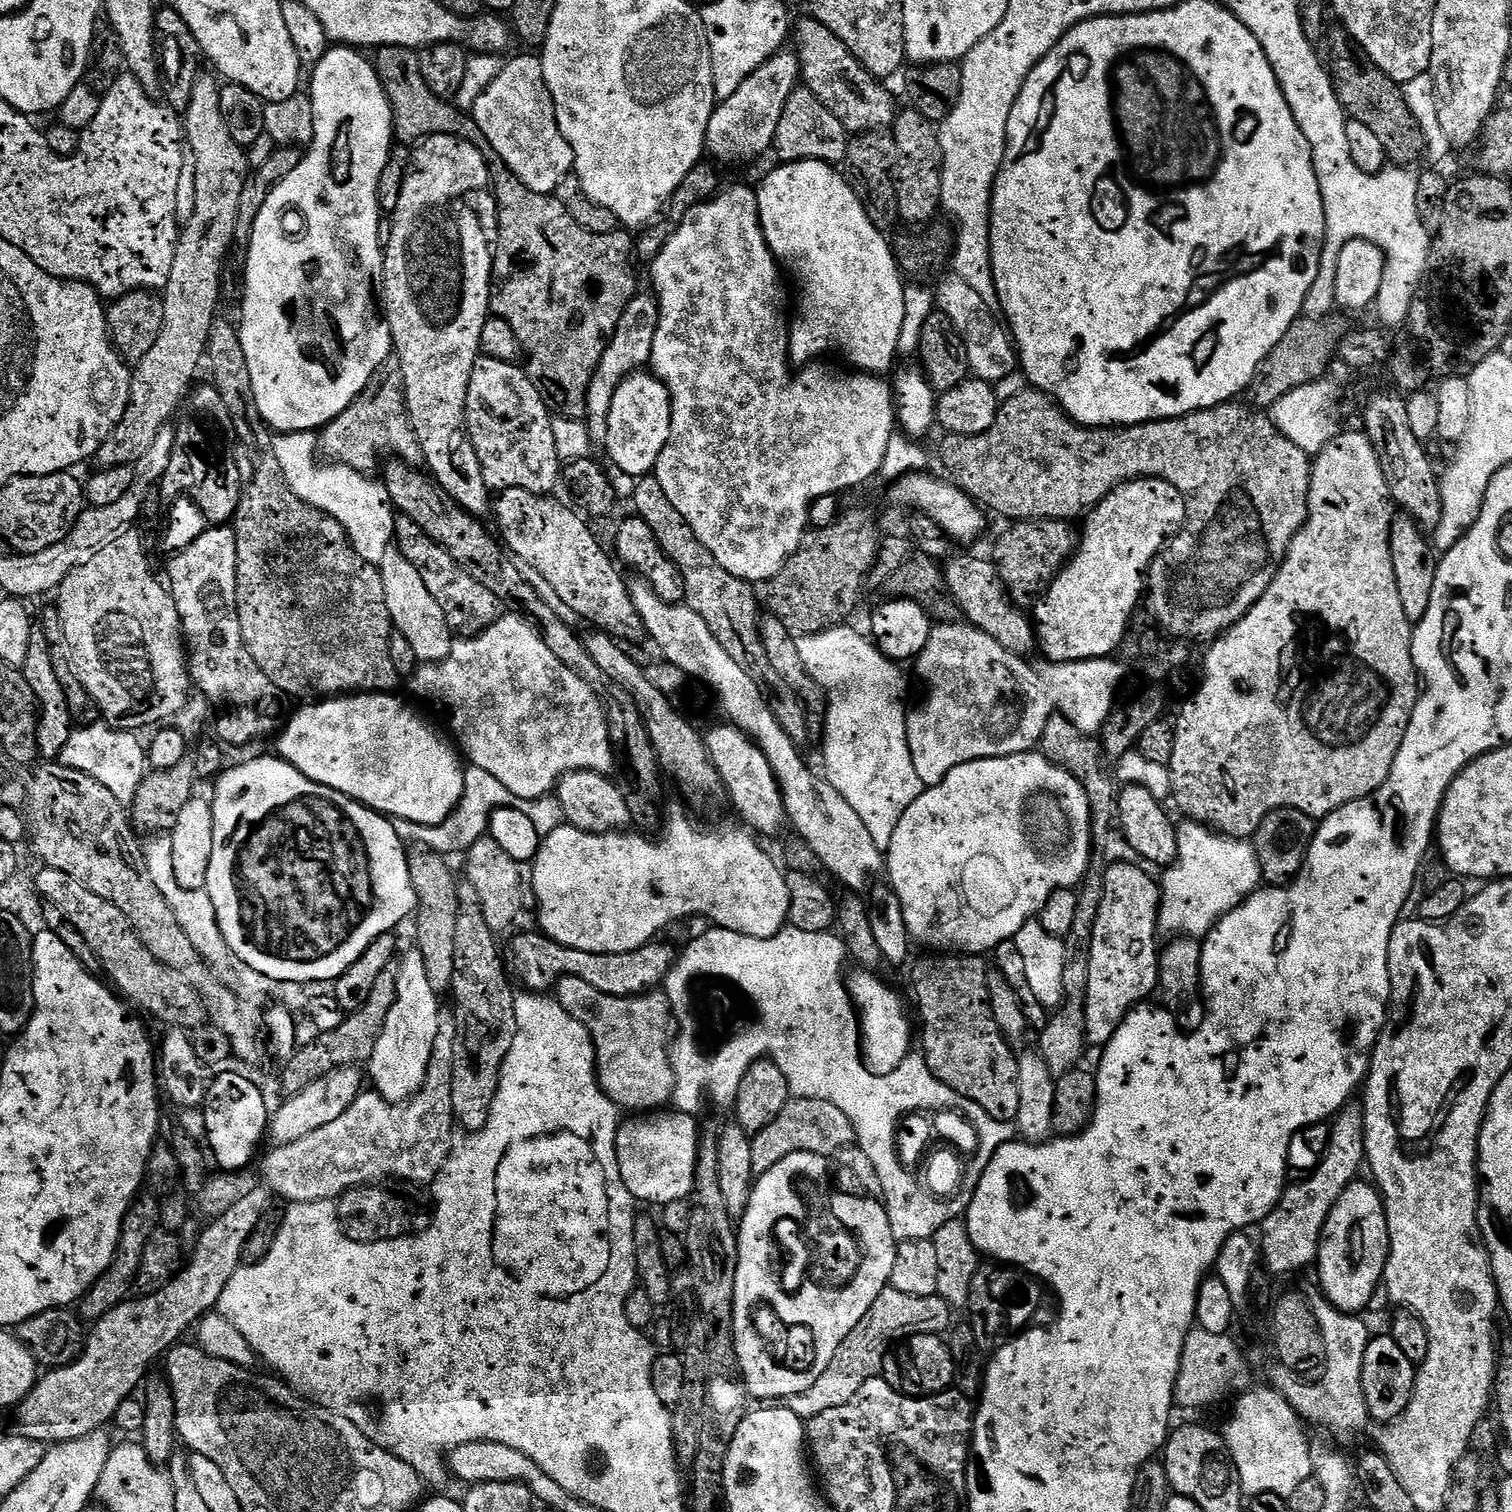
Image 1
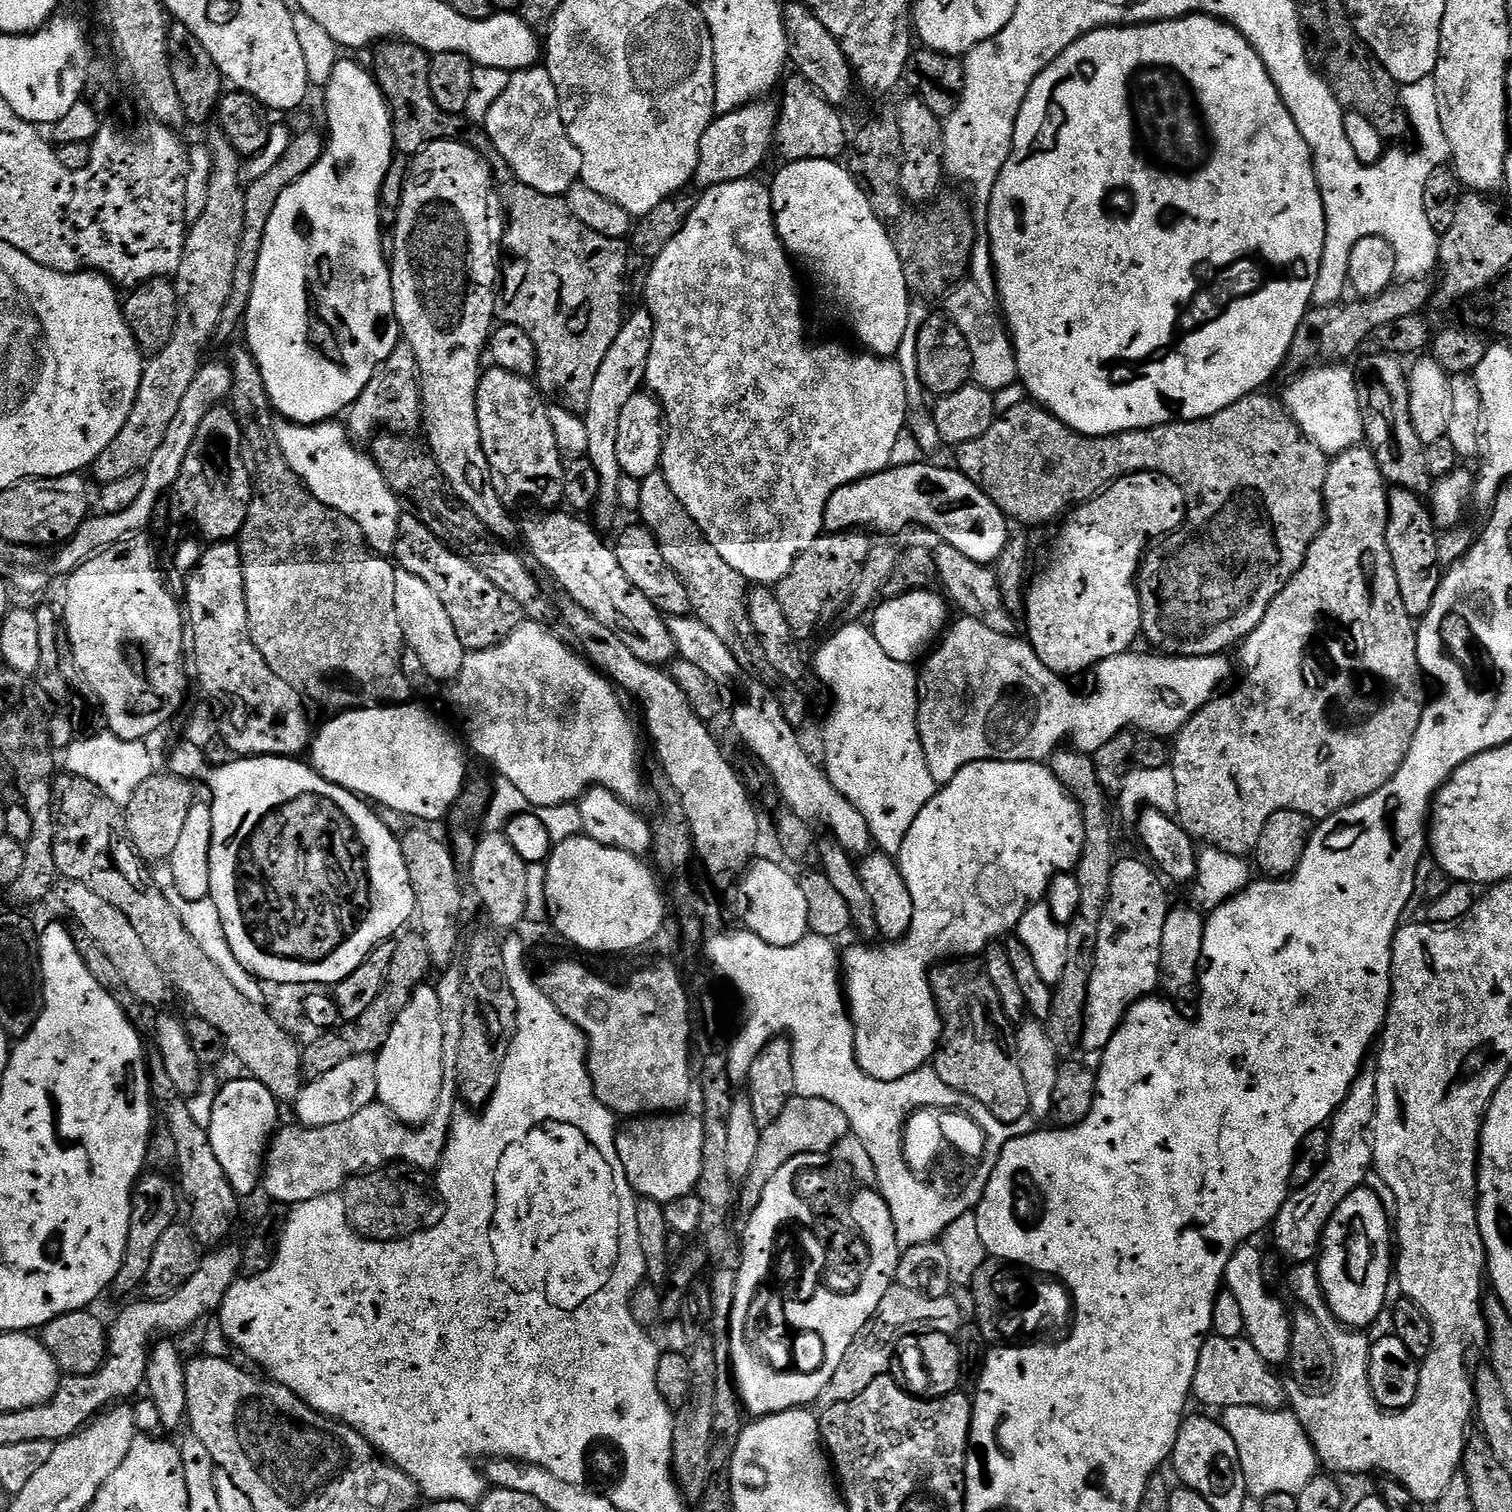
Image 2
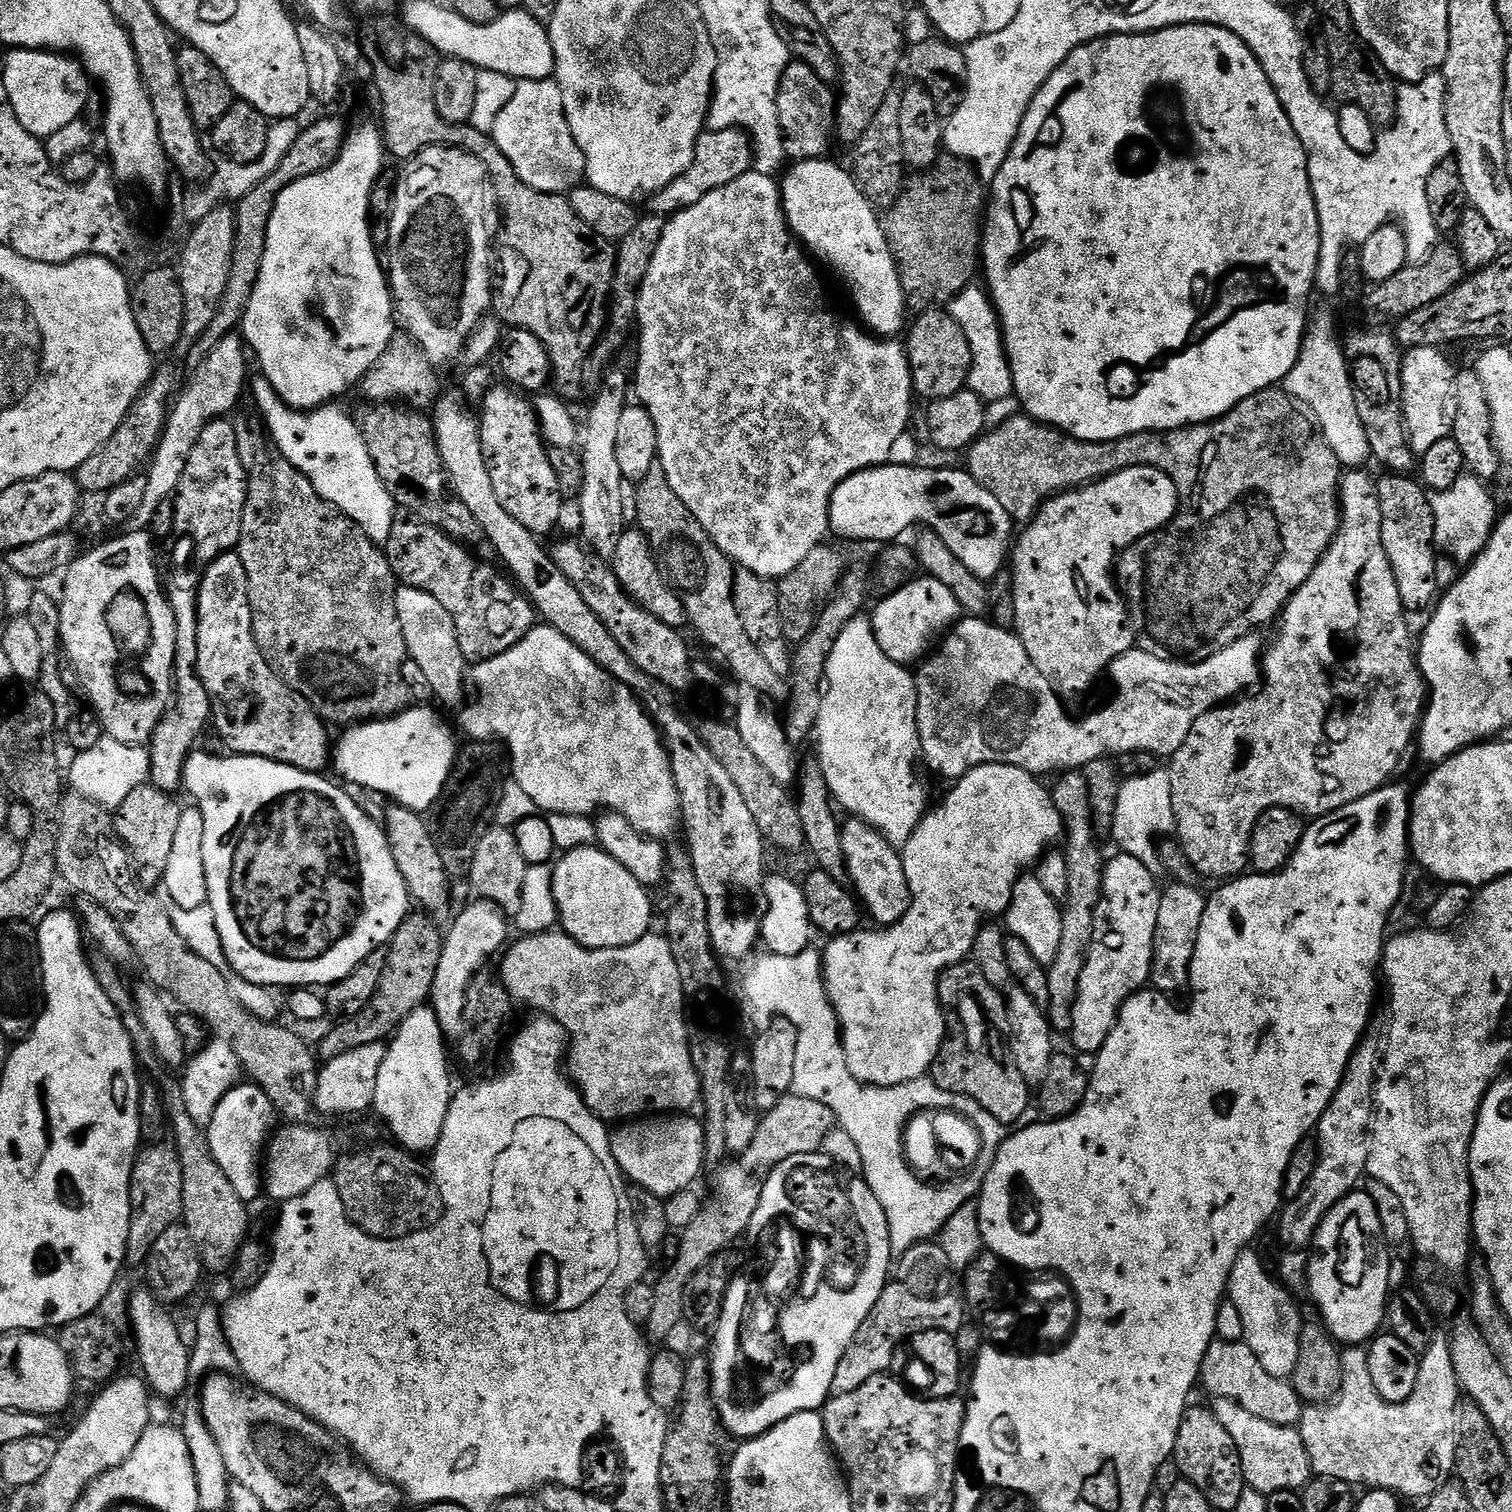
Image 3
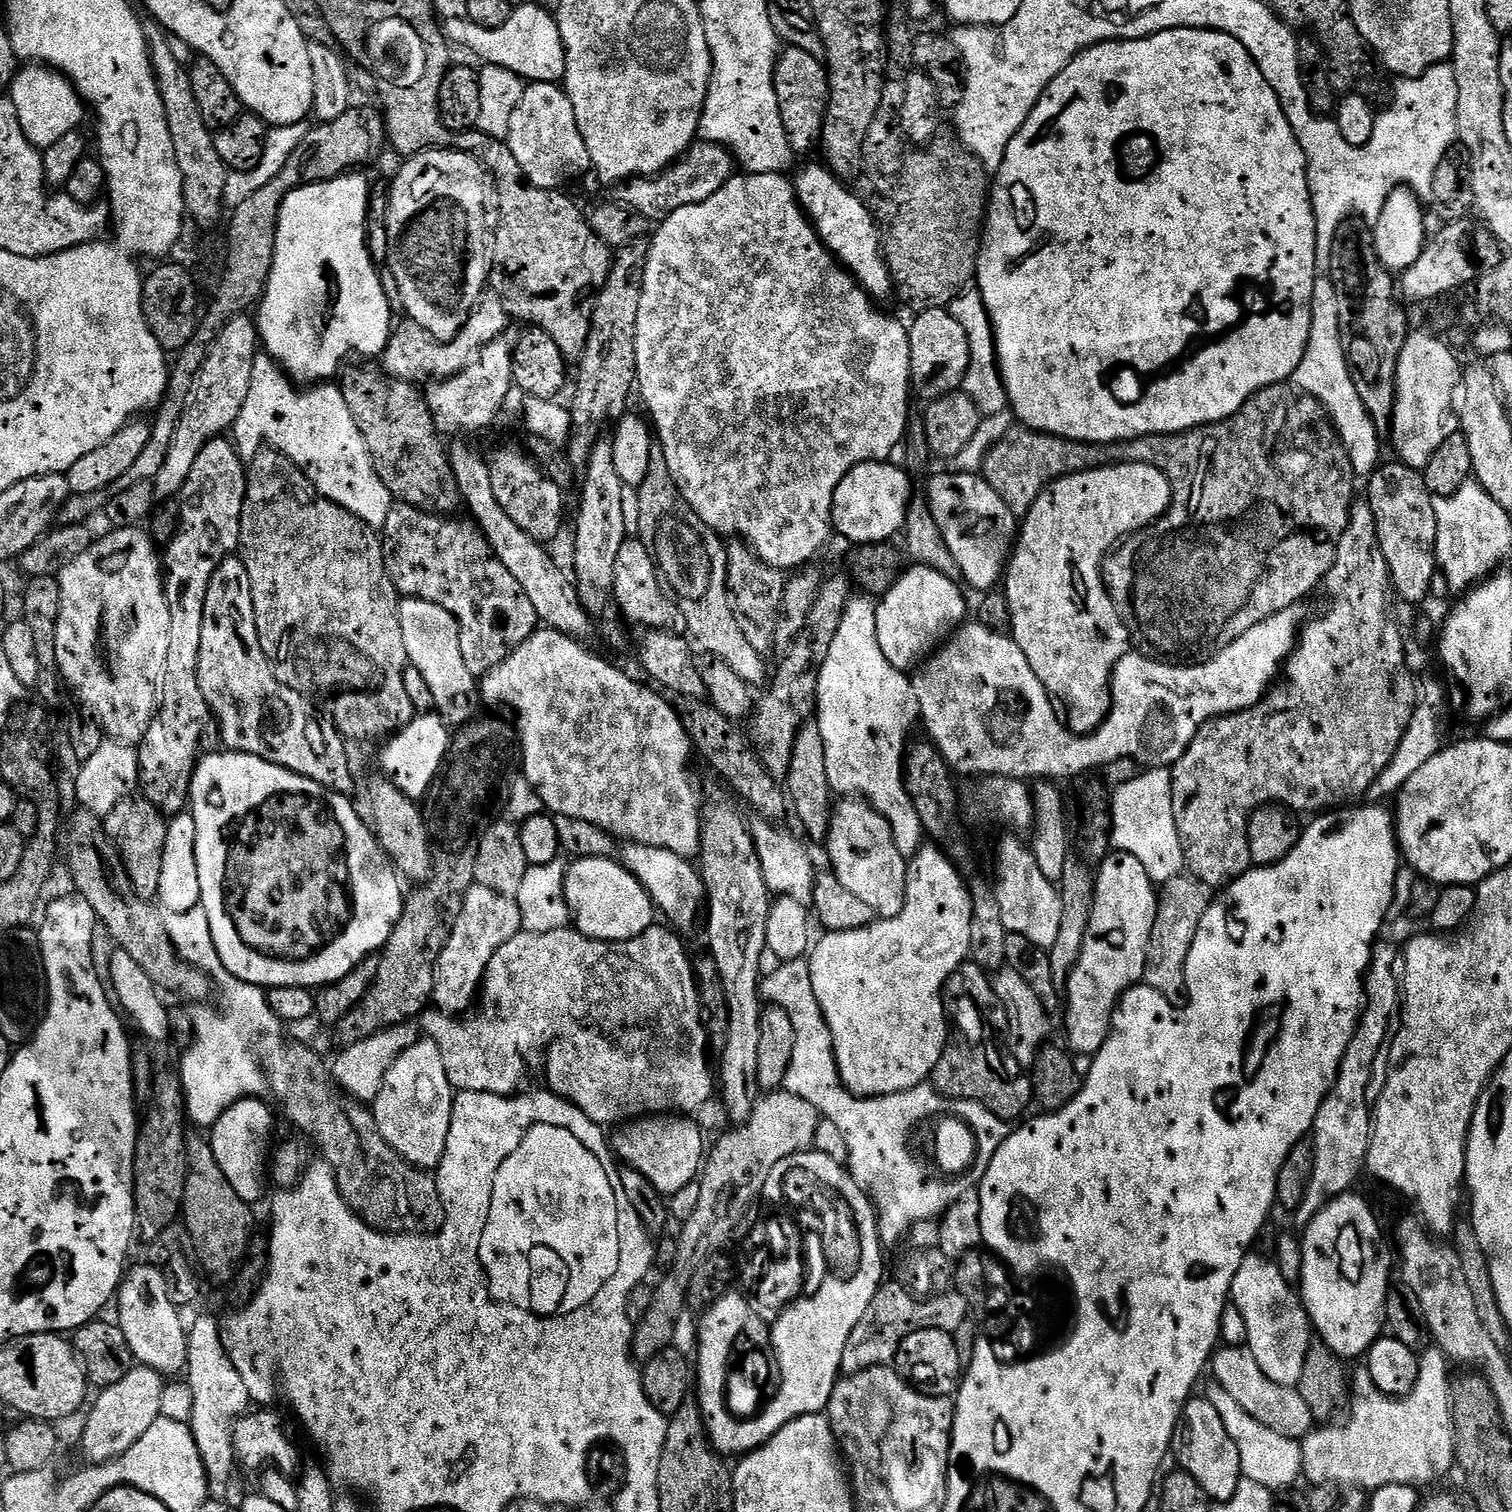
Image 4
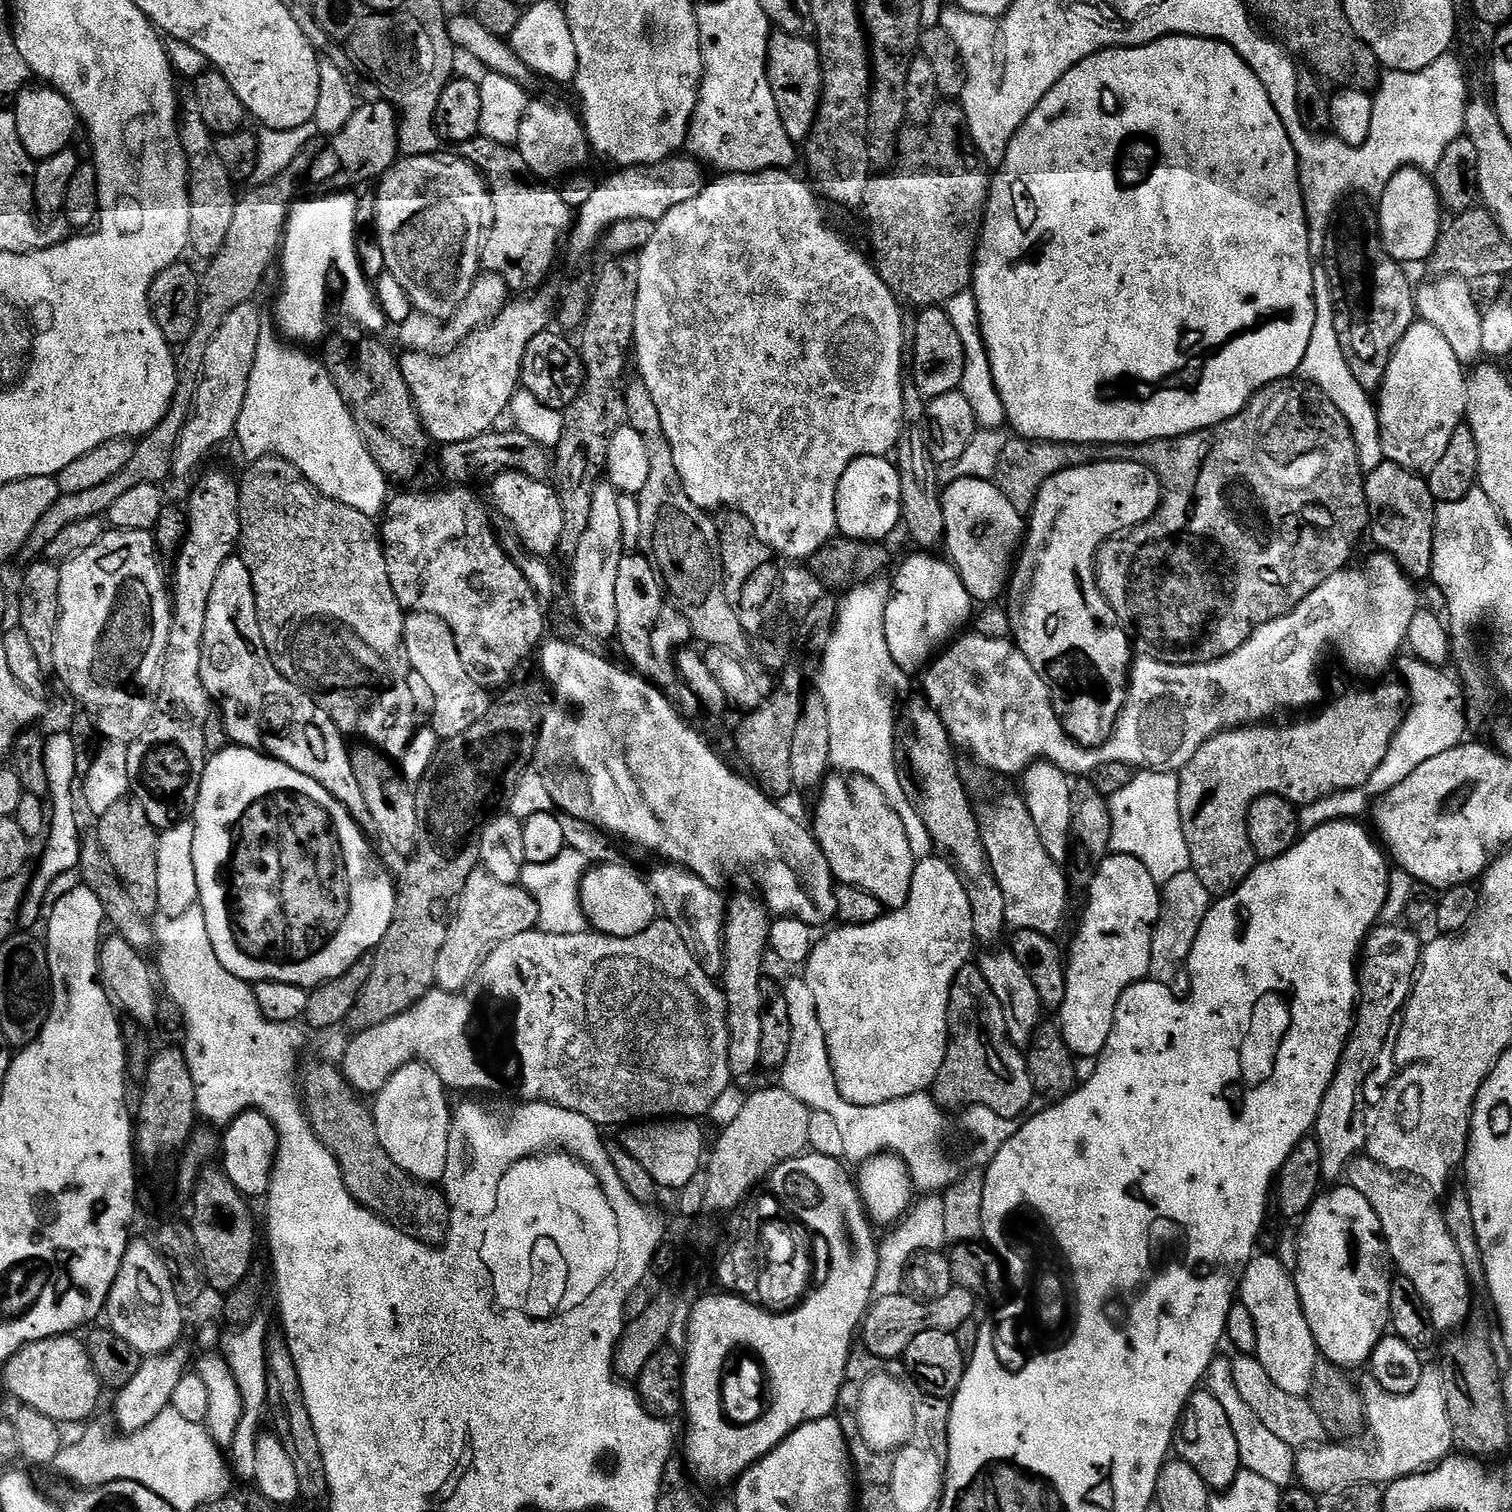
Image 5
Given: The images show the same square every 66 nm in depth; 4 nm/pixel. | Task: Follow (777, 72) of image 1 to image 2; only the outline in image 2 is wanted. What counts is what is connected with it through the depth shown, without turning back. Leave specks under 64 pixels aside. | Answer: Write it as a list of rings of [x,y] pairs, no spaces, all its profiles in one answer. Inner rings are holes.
[[[753,102],[738,108],[732,113],[717,115],[712,124],[702,134],[700,161],[696,167],[695,183],[707,190],[735,180],[746,180],[757,175],[756,171],[764,164],[764,159],[774,148],[778,108],[775,103]]]

